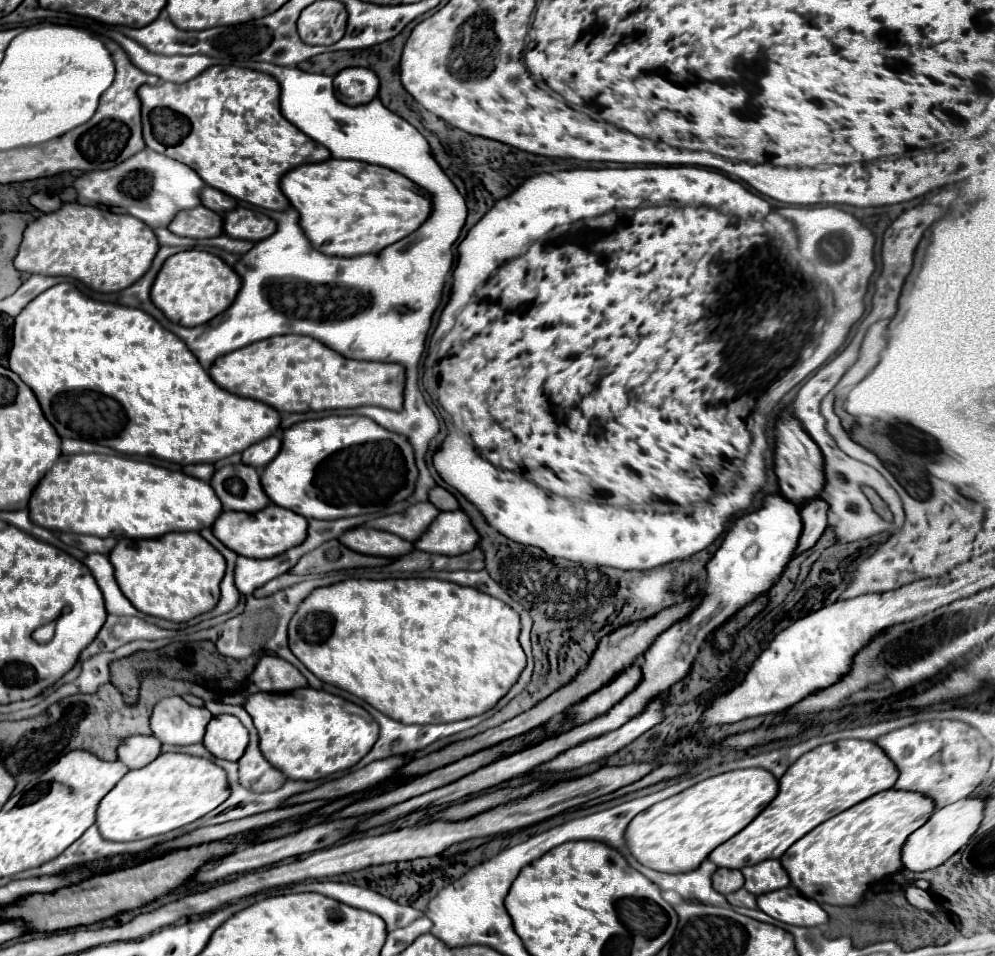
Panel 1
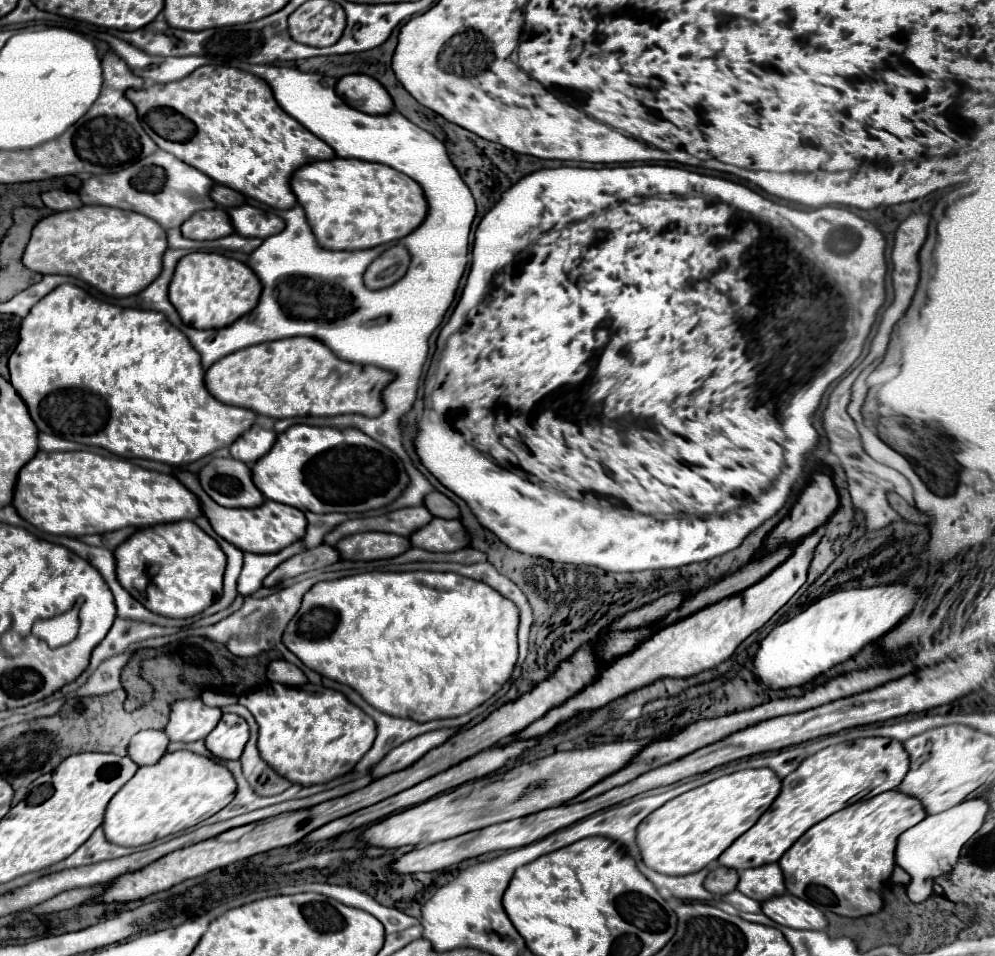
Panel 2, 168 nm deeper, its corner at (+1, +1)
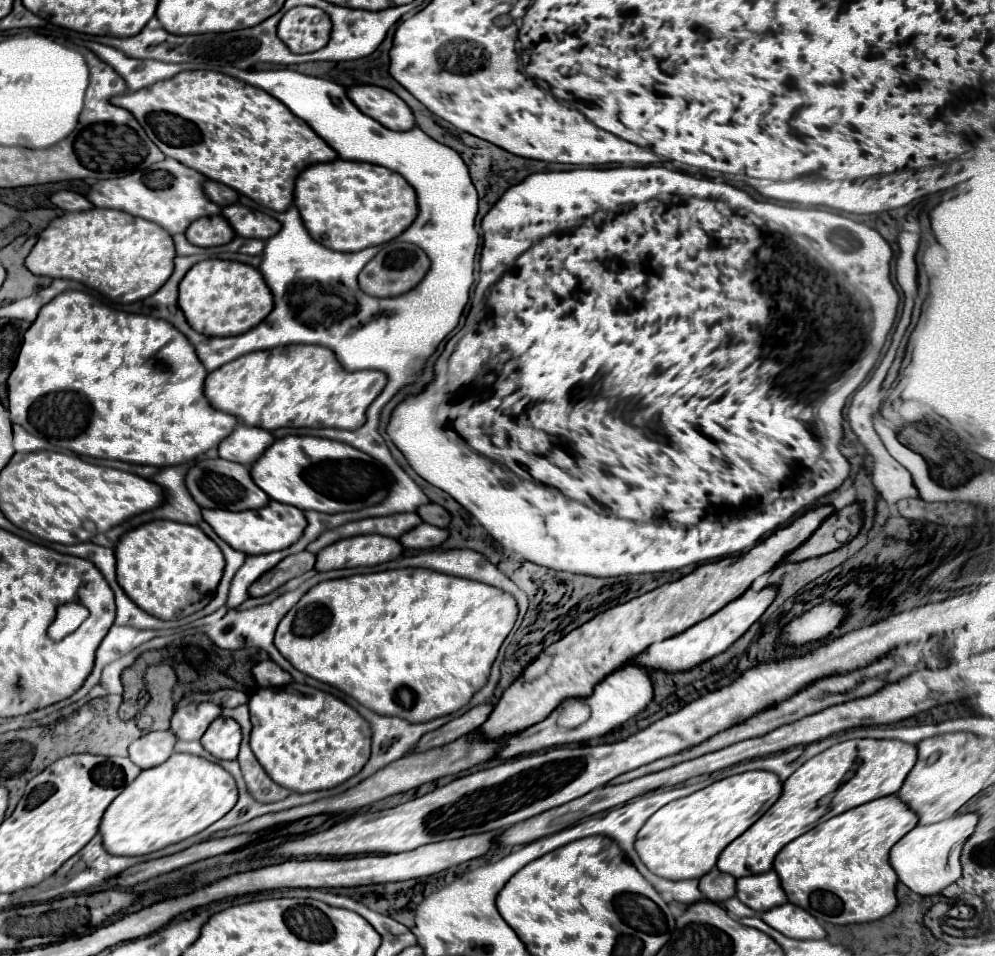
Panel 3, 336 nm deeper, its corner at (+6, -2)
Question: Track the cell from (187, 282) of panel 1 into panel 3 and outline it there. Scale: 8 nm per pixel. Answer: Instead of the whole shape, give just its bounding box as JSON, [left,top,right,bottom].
[178,259,272,337]

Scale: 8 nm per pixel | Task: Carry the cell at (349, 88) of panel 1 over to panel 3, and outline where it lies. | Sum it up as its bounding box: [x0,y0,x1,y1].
[346,85,414,131]

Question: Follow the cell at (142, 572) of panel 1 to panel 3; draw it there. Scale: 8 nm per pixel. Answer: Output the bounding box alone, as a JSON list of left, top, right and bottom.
[114,519,224,621]

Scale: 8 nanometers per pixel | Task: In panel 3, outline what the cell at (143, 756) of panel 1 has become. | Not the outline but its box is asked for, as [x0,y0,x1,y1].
[130,731,176,769]

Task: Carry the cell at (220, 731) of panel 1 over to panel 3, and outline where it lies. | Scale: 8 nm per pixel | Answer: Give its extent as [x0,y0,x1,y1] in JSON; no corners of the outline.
[200,717,240,759]

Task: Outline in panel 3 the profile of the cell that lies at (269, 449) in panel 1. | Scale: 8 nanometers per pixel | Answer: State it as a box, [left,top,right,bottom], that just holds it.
[218,425,274,467]

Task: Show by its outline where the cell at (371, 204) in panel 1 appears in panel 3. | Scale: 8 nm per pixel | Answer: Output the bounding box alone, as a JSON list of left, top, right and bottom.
[294,159,418,251]

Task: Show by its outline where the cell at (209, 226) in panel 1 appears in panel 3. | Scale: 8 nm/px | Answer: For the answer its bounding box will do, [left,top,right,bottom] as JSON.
[184,215,234,247]

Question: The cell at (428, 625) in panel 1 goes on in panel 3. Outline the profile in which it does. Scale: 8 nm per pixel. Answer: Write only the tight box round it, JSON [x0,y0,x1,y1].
[274,567,516,723]

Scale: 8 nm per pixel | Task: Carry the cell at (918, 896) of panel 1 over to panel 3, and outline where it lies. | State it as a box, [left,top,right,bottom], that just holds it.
[890,813,978,897]

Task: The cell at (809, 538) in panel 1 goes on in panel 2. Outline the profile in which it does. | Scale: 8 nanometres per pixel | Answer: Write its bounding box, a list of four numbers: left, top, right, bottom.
[517,532,819,740]

